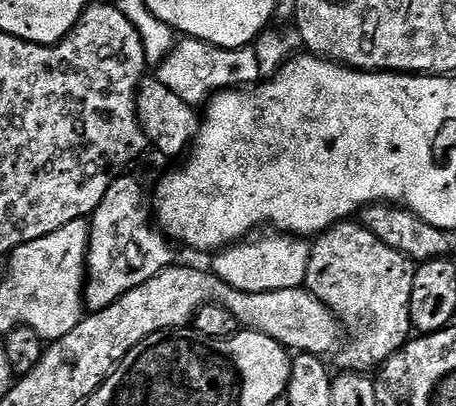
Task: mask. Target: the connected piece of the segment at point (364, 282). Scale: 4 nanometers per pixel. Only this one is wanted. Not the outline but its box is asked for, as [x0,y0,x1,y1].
[304,224,414,371]

